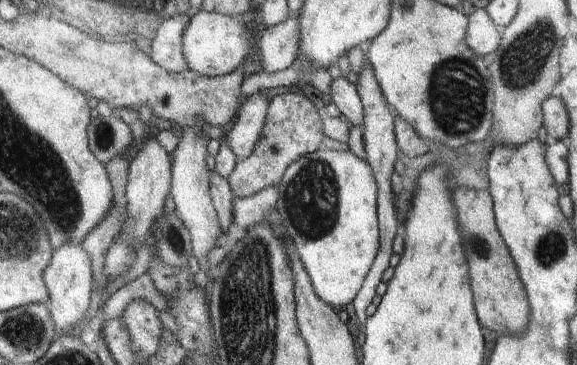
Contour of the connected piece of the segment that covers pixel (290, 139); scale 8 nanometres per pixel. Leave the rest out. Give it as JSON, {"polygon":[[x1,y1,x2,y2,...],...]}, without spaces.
{"polygon":[[300,92,272,98,255,151,249,158,239,160,234,174,228,179,234,196,247,199,268,187,278,188,287,170,295,162,323,148,325,135,321,113,322,111,317,112,315,106,307,100,307,96]]}

